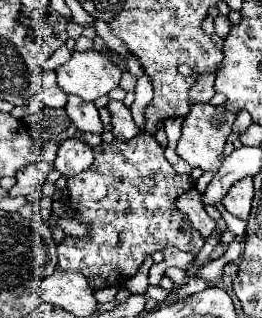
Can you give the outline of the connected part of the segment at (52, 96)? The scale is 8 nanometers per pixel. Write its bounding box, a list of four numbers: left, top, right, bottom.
[26,66,68,113]

